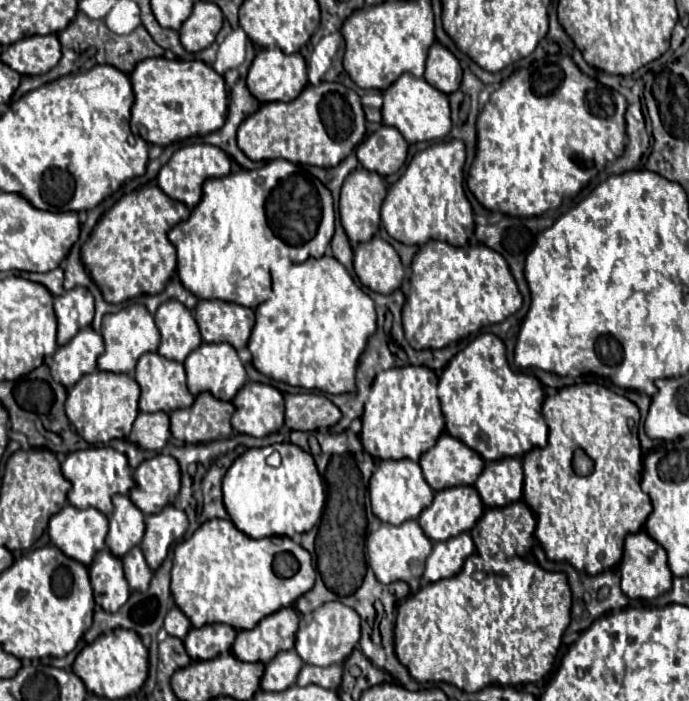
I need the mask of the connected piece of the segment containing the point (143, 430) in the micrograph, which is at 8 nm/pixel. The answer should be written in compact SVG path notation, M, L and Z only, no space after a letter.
M141 412L128 437L139 448L155 450L155 452L159 452L169 438L171 438L169 416L165 412L155 412L155 414Z

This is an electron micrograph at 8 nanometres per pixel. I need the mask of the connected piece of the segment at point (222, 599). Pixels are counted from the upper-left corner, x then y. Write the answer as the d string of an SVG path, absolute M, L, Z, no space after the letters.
M213 518L203 522L189 540L177 544L171 594L193 628L219 622L235 630L253 630L265 616L293 606L295 598L311 590L316 576L311 554L291 538L267 536L255 540L239 532L231 520Z

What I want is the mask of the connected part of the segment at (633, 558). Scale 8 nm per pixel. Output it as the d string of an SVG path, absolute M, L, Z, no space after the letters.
M641 530L639 534L629 534L625 538L625 552L619 570L621 570L621 588L629 598L653 600L671 590L673 574L667 566L667 554L645 530Z

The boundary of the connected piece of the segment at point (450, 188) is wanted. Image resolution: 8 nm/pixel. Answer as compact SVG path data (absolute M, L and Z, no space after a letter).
M461 140L437 142L415 154L403 176L389 188L381 206L381 222L389 236L409 246L423 246L427 240L465 246L475 230L475 222L471 204L463 190L463 166L465 144Z

